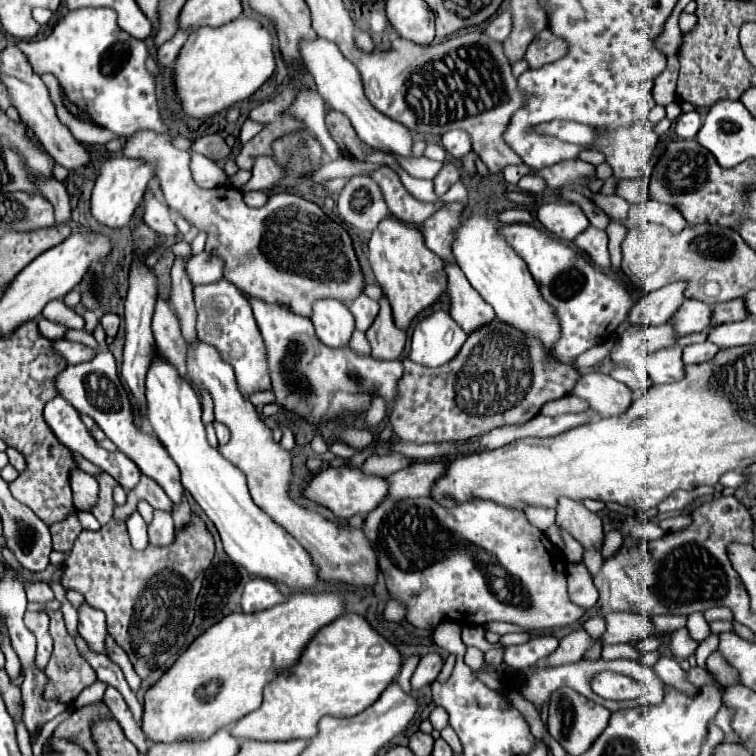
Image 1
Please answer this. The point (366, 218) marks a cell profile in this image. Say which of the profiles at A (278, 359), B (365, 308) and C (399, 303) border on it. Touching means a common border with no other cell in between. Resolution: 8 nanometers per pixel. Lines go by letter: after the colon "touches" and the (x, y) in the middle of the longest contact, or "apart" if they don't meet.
A: apart
B: apart
C: touches (378, 224)

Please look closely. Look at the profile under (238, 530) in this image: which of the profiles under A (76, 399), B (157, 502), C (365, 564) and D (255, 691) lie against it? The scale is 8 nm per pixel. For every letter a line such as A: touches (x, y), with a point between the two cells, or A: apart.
A: touches (169, 456)
B: apart
C: touches (268, 514)
D: touches (302, 591)

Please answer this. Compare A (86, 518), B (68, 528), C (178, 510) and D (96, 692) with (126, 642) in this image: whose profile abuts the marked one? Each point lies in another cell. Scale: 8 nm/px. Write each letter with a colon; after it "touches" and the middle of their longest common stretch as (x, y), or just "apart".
A: touches (92, 530)
B: touches (74, 540)
C: touches (186, 524)
D: apart

